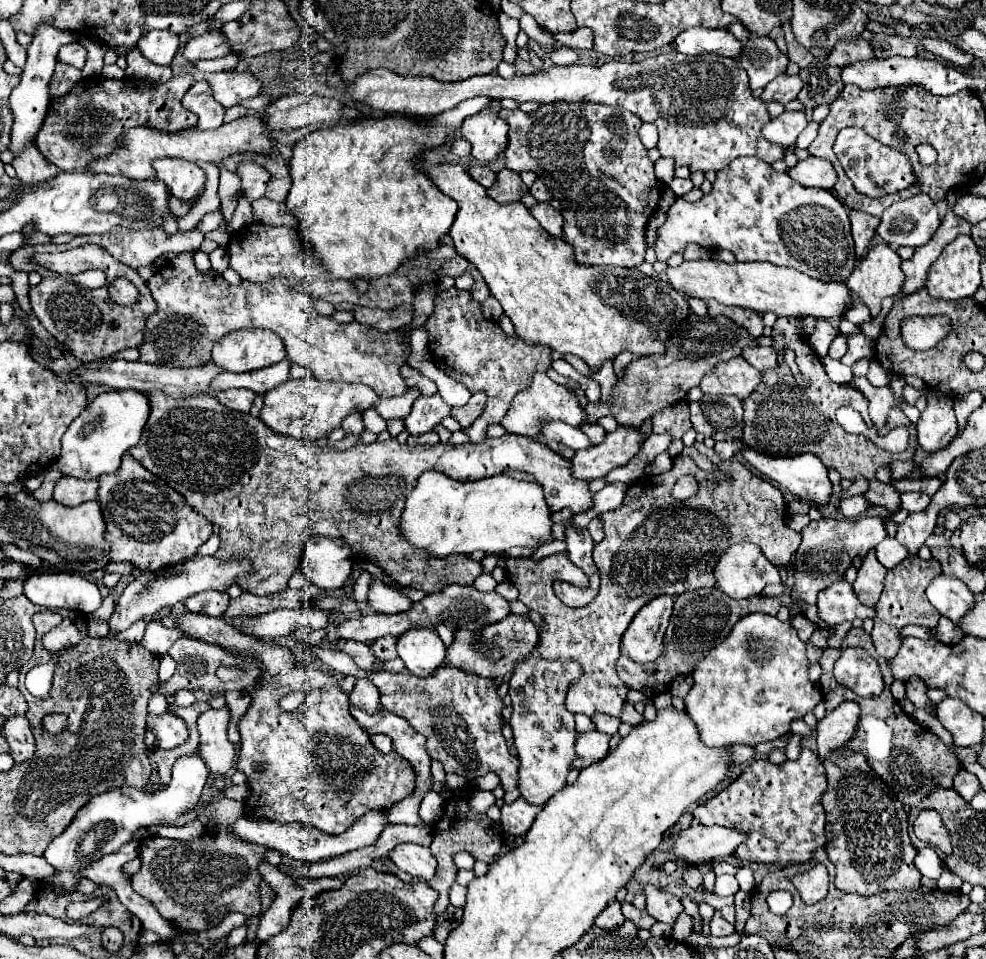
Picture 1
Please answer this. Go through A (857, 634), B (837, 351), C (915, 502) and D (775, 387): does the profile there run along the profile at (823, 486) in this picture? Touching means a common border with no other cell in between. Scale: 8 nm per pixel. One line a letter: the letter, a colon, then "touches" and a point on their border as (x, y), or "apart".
A: apart
B: apart
C: apart
D: touches (787, 456)

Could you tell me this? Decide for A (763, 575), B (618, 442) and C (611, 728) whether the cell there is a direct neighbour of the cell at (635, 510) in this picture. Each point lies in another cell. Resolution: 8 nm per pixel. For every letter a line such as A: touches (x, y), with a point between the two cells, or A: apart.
A: touches (736, 543)
B: apart
C: touches (605, 714)

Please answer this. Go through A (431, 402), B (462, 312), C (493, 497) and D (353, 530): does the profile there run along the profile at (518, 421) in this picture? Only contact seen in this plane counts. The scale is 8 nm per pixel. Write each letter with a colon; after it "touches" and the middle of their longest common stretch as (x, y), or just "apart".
A: apart
B: touches (518, 393)
C: apart
D: touches (527, 437)

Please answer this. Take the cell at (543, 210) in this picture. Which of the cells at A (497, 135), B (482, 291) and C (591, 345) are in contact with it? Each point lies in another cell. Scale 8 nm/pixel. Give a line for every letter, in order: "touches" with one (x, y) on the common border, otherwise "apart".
A: apart
B: apart
C: touches (542, 225)

